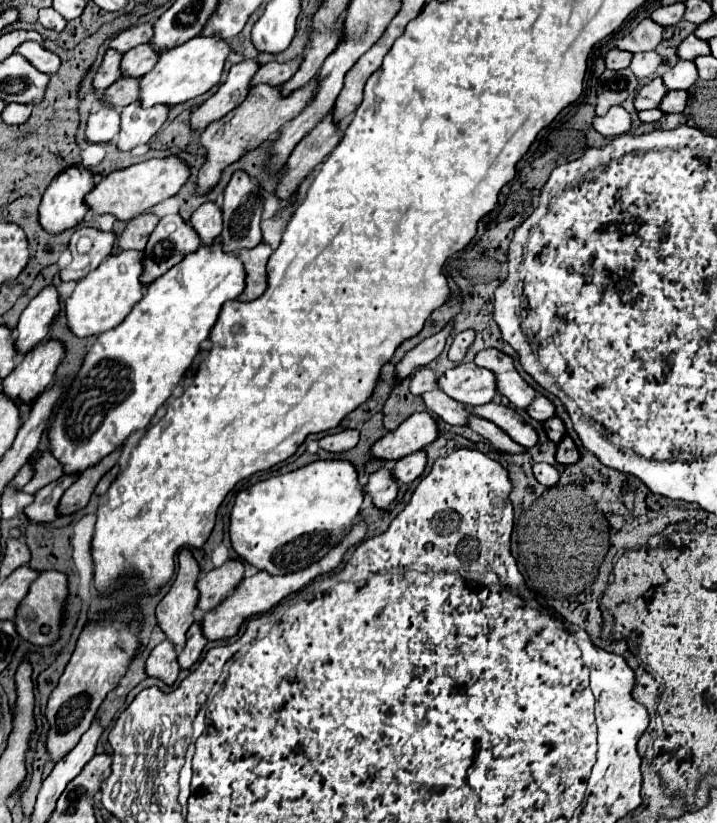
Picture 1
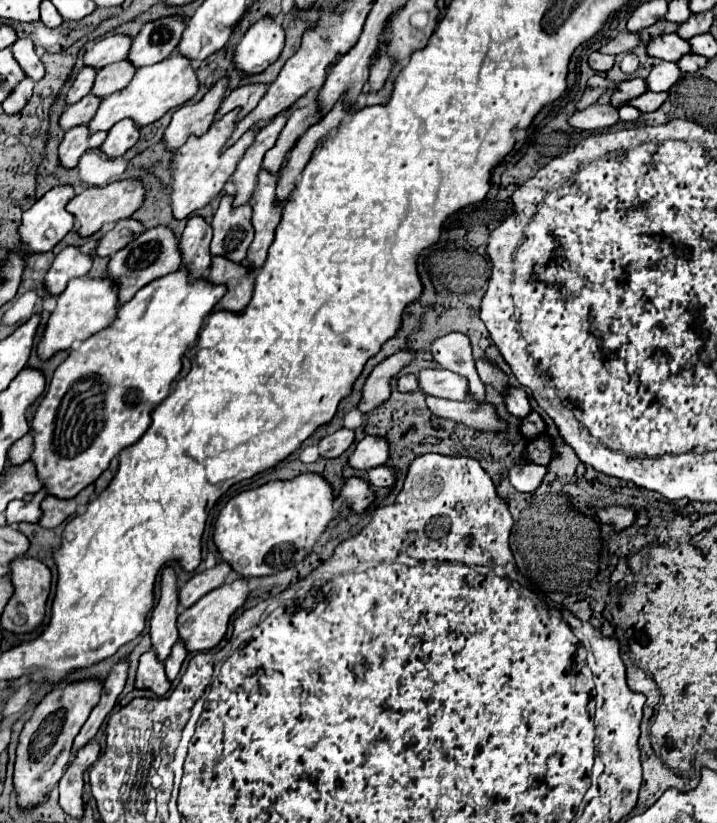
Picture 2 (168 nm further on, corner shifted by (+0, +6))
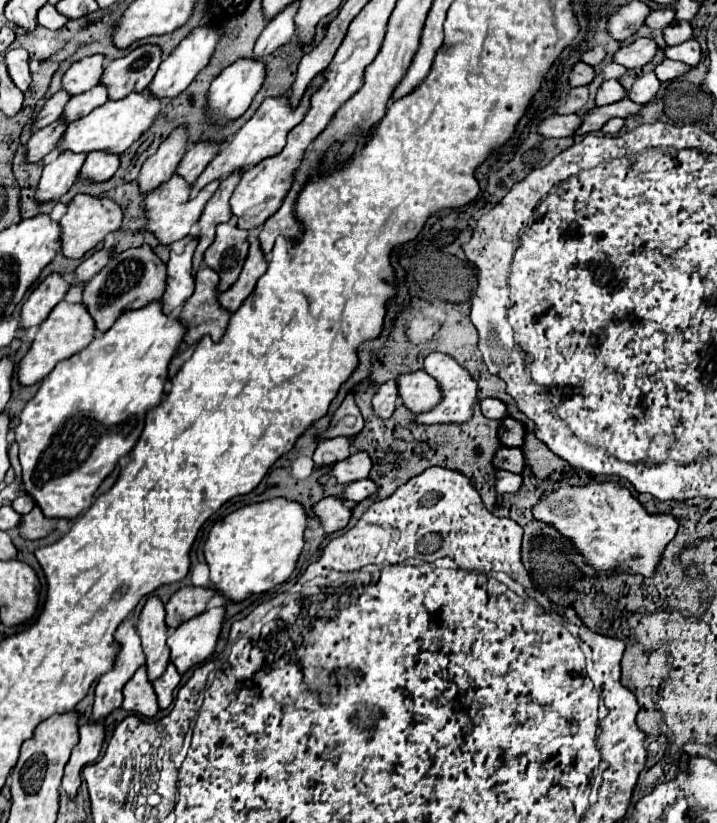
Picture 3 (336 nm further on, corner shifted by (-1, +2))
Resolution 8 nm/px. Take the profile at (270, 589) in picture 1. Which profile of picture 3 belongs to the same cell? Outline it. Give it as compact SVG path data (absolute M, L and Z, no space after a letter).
M224 607L204 611L202 615L184 621L178 629L170 633L168 637L170 661L174 663L180 675L184 675L190 667L204 663L212 657L224 613L226 613Z

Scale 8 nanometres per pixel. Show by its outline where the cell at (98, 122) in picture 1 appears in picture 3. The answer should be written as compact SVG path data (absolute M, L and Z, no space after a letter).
M58 155L50 165L46 165L34 195L36 201L48 203L60 199L74 185L82 159L86 159L86 155Z

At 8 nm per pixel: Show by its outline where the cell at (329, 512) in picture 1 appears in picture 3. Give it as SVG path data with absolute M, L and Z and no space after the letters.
M270 499L236 509L222 521L214 523L204 543L204 557L210 567L212 589L228 601L240 603L250 595L266 593L284 583L296 567L304 547L306 511L300 503L288 499Z

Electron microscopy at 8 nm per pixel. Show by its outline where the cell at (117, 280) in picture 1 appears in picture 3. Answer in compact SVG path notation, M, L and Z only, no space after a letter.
M60 301L52 309L52 313L44 319L44 323L38 327L38 333L36 333L28 353L20 361L18 373L16 373L18 383L20 385L34 385L34 383L42 381L56 367L56 363L70 359L74 353L82 351L94 339L94 333L96 333L96 327L94 327L94 321L90 319L90 315L86 313L86 307L82 307L80 303L70 305L66 301Z

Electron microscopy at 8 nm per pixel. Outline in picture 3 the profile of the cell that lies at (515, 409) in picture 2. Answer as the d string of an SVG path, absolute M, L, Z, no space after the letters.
M482 399L480 401L480 409L482 409L482 415L488 417L488 419L504 419L506 417L506 405L498 399Z

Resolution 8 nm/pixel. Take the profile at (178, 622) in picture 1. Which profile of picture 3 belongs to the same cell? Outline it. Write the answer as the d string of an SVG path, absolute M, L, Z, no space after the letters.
M150 597L140 613L136 623L136 631L142 639L142 649L146 655L146 671L148 679L158 679L170 661L170 653L166 647L168 627L164 623L164 603L158 597Z

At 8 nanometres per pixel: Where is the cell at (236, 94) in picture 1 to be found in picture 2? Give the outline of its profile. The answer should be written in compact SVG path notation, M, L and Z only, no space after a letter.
M223 75L201 101L179 107L173 113L173 119L163 135L167 149L179 149L191 135L203 135L213 123L227 91L229 91L229 77Z

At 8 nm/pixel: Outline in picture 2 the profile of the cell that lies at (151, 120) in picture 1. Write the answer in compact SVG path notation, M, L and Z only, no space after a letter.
M123 119L109 129L109 135L101 145L101 151L107 153L107 157L119 157L139 141L139 135L141 127L137 127L133 119Z

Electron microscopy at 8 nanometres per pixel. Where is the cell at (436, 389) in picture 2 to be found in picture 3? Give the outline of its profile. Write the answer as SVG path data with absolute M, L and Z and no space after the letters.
M424 371L400 375L396 383L402 405L412 413L430 411L430 407L434 407L434 403L438 403L440 399L438 383L434 383L434 379L430 379L430 375L426 375Z

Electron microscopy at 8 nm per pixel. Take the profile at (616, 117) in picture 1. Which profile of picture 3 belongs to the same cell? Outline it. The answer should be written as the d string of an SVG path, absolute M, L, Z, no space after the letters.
M550 115L548 119L540 121L538 135L546 137L546 139L570 137L570 135L574 135L574 127L578 127L578 123L580 123L578 115Z

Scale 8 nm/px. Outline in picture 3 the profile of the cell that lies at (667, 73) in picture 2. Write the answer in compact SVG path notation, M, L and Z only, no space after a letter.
M644 73L642 77L638 77L634 83L632 83L632 87L630 87L630 91L628 91L628 97L634 101L634 103L648 103L654 95L656 95L656 91L658 91L658 87L660 87L660 81L656 79L656 75L654 73Z

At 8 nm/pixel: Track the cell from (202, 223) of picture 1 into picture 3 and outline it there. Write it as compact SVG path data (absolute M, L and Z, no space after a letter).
M194 239L186 245L184 253L180 255L170 253L170 261L166 265L166 271L168 271L166 291L162 297L162 311L166 315L174 315L194 293L194 279L190 275L192 253L194 253Z

